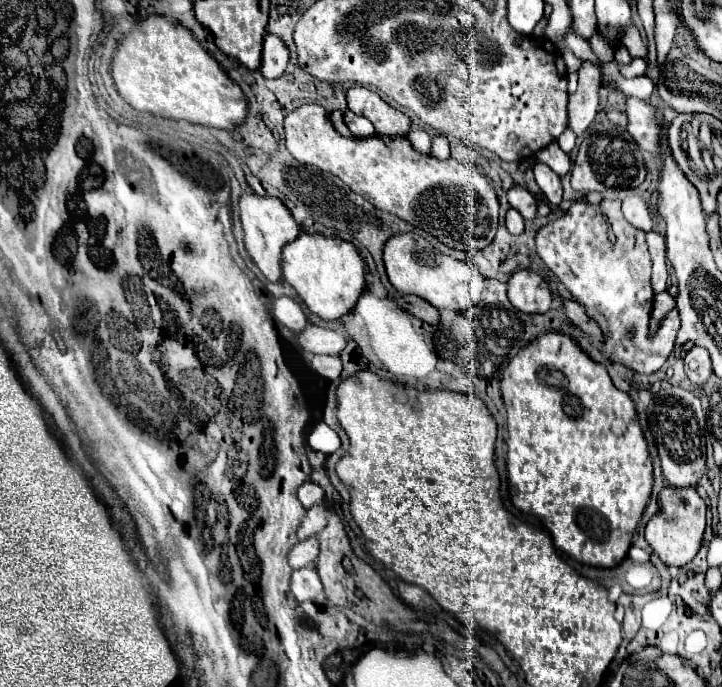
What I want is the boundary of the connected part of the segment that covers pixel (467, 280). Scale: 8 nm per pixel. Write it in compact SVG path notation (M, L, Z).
M414 232L392 236L384 246L384 268L390 284L402 294L416 294L428 300L438 310L466 310L480 302L484 290L484 276L474 264L454 260Z

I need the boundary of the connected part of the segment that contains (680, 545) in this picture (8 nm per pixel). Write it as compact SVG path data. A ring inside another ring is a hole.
M666 486L658 494L658 512L648 520L644 538L652 546L654 554L666 566L684 566L702 546L702 534L706 528L706 504L698 496L696 488L670 488Z

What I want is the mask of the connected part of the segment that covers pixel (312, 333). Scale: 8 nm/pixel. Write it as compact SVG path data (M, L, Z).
M308 324L296 336L296 340L298 340L298 344L306 352L312 352L312 354L330 354L330 356L336 356L346 346L346 338L338 330L320 328L320 326L314 326L314 324Z

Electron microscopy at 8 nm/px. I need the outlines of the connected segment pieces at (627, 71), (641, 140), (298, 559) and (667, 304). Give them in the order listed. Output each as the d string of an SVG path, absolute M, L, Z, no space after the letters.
M634 58L634 60L630 62L630 66L626 66L626 68L620 66L620 72L622 72L622 76L626 76L626 78L632 78L632 76L644 76L646 70L648 70L648 62L642 60L642 58Z
M628 98L626 100L626 116L628 116L628 132L634 136L634 140L640 144L640 148L652 152L652 156L658 156L658 118L656 114L660 114L654 106L650 106L644 100L636 100L636 98Z
M314 536L298 542L288 554L288 562L294 570L308 566L308 564L314 564L316 558L318 558L318 540Z
M660 292L656 294L656 302L654 302L654 310L652 310L652 320L650 320L650 328L656 330L660 326L660 320L668 316L670 310L676 308L676 300L668 294L668 292Z

